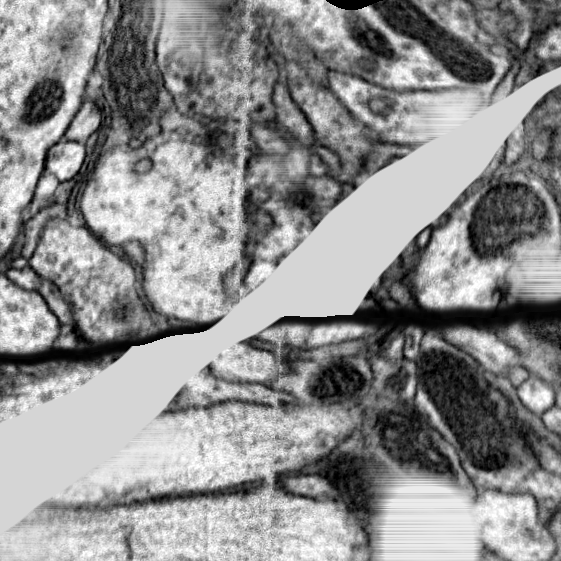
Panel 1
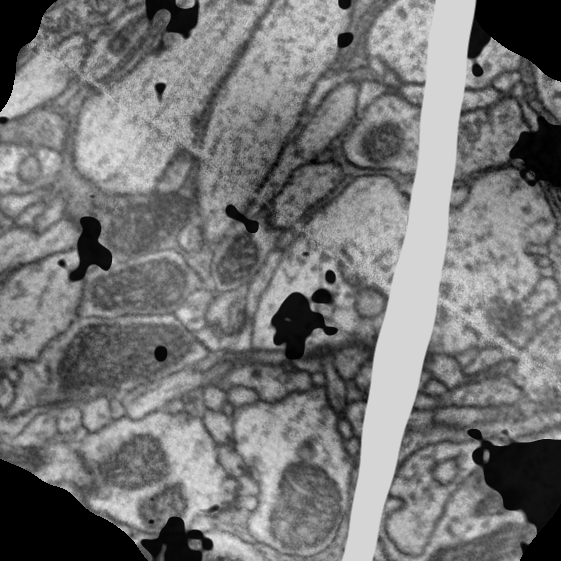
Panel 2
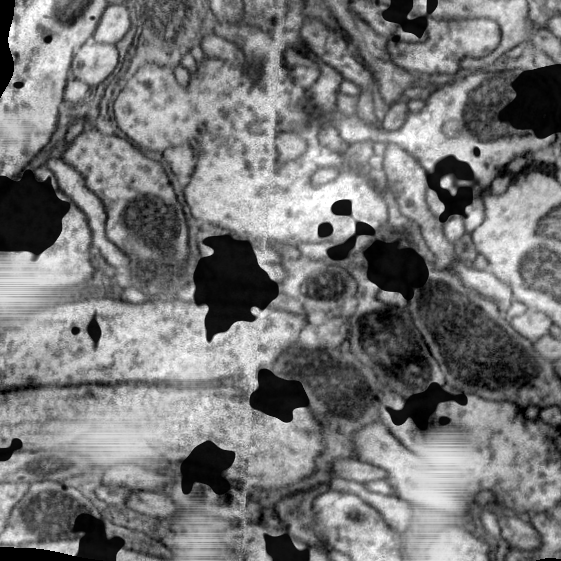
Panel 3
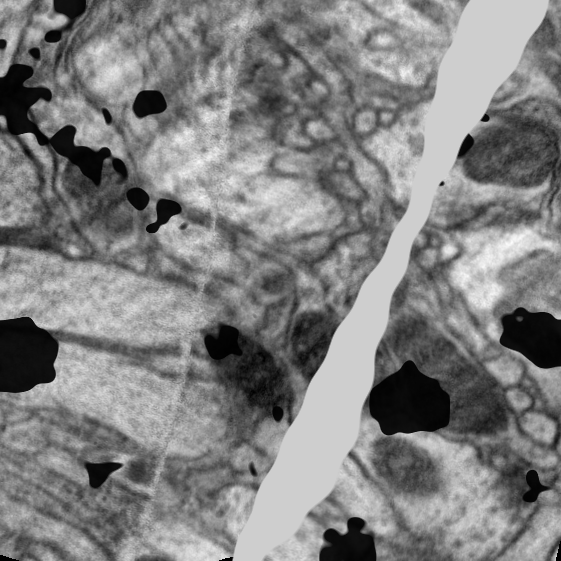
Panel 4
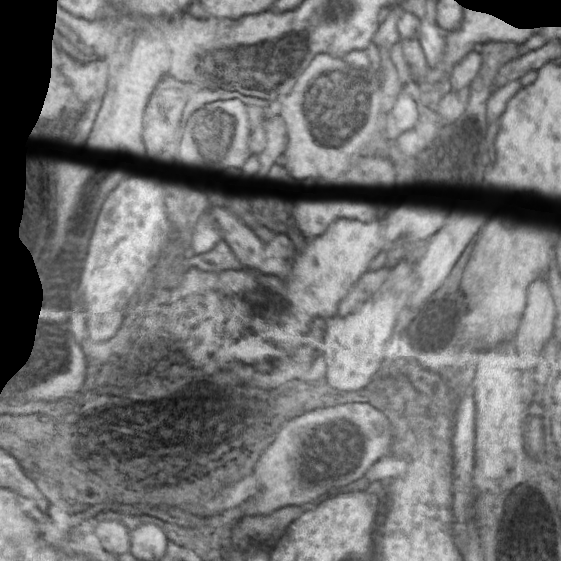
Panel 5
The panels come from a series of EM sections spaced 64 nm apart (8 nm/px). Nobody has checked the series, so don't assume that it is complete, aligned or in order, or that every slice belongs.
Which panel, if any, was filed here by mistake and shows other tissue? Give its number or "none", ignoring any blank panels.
none

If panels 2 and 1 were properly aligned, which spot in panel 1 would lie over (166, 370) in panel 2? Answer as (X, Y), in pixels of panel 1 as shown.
(461, 357)

